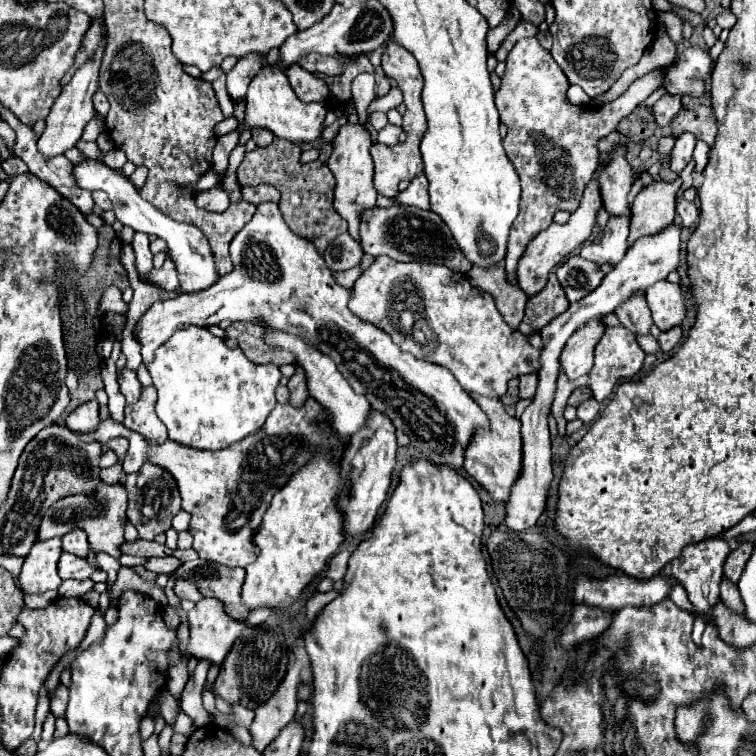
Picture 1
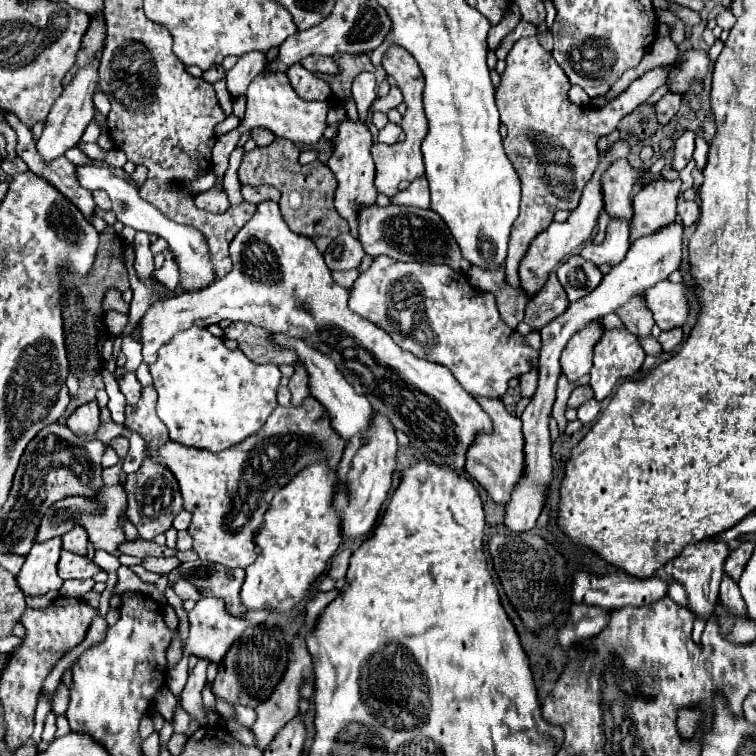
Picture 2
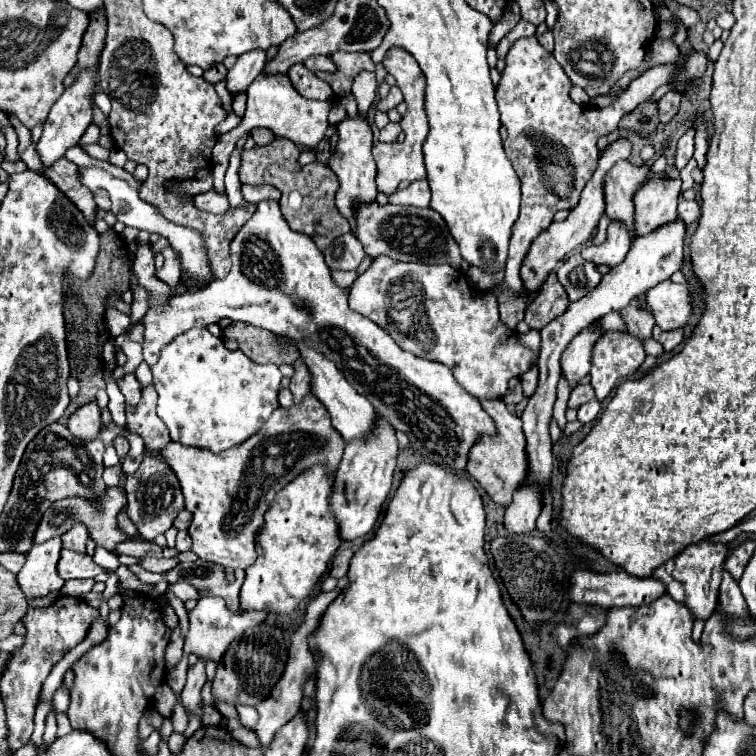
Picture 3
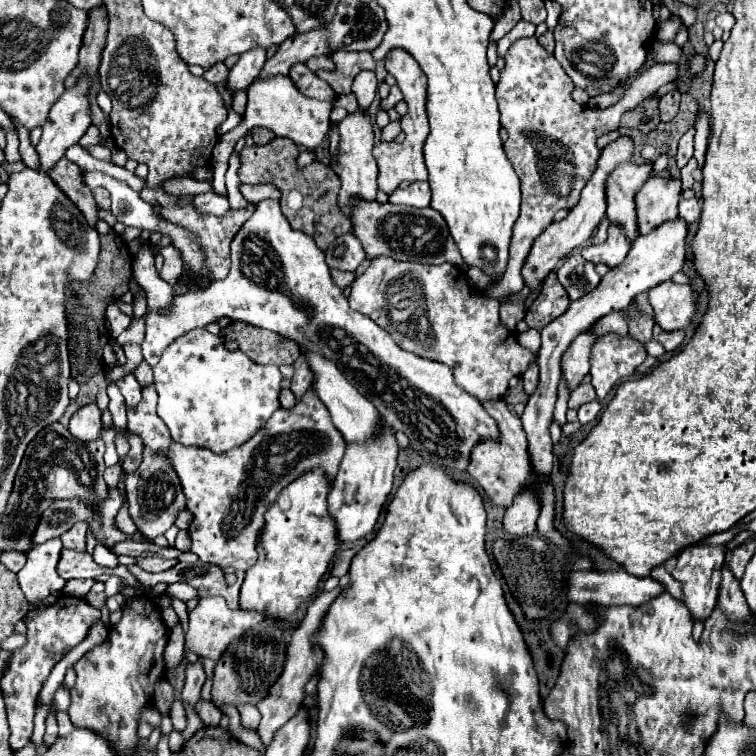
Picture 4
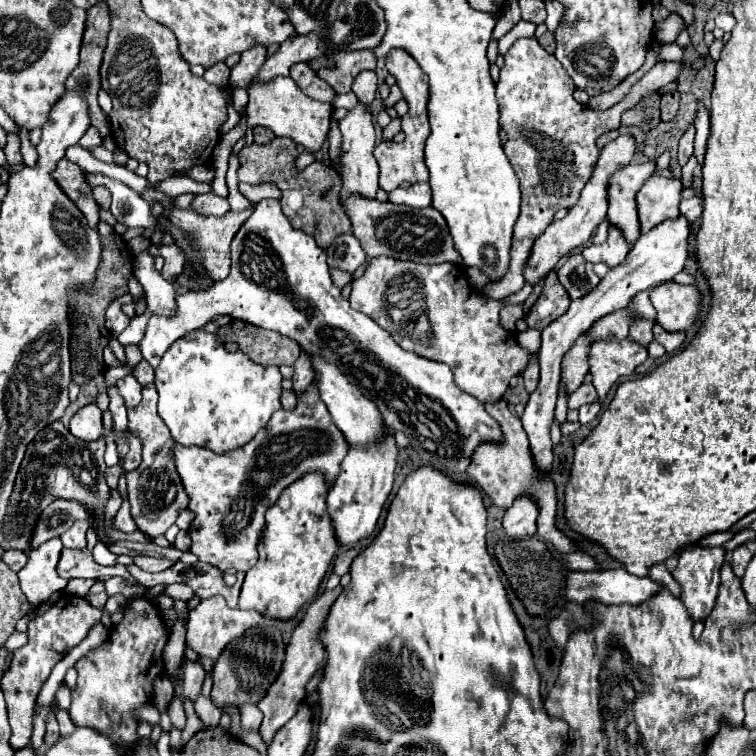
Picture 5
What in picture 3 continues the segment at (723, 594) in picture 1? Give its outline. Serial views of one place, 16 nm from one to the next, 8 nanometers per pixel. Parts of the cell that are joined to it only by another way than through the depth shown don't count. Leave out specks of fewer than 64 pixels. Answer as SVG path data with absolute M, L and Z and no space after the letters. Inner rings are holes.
M724 572L724 578L722 578L722 584L720 584L720 598L718 598L718 604L720 608L730 614L732 618L744 618L748 614L748 606L744 602L744 596L740 594L740 588L738 588L738 582L728 574Z

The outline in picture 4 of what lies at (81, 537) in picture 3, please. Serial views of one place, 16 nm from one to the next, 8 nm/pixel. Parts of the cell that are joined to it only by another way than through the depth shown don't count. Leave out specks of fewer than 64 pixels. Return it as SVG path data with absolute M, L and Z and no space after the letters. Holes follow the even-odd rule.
M74 524L62 538L64 542L64 548L70 548L70 550L78 550L78 552L84 552L86 550L86 524Z

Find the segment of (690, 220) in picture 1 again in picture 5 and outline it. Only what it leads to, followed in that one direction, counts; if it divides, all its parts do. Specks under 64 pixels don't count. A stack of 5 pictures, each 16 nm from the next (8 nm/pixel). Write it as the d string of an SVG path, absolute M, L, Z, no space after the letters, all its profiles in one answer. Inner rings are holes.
M694 196L690 200L682 200L680 202L680 214L688 222L696 222L702 216L702 198L700 196Z

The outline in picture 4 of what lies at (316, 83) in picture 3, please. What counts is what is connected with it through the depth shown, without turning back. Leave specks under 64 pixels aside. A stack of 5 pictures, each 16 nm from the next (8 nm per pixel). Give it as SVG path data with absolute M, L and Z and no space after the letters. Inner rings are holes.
M294 64L290 68L290 80L294 82L294 86L306 96L306 98L314 98L314 100L324 100L324 102L332 102L334 100L334 92L330 88L328 82L320 80L312 70L308 70L304 64Z

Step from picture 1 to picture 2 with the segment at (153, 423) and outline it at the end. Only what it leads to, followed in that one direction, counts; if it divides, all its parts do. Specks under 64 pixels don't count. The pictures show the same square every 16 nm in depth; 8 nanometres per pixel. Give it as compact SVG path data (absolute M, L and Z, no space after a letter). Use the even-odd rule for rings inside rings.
M144 388L138 404L126 406L124 426L128 430L138 432L152 446L160 446L168 442L168 430L164 428L164 422L156 416L156 390L154 388Z

